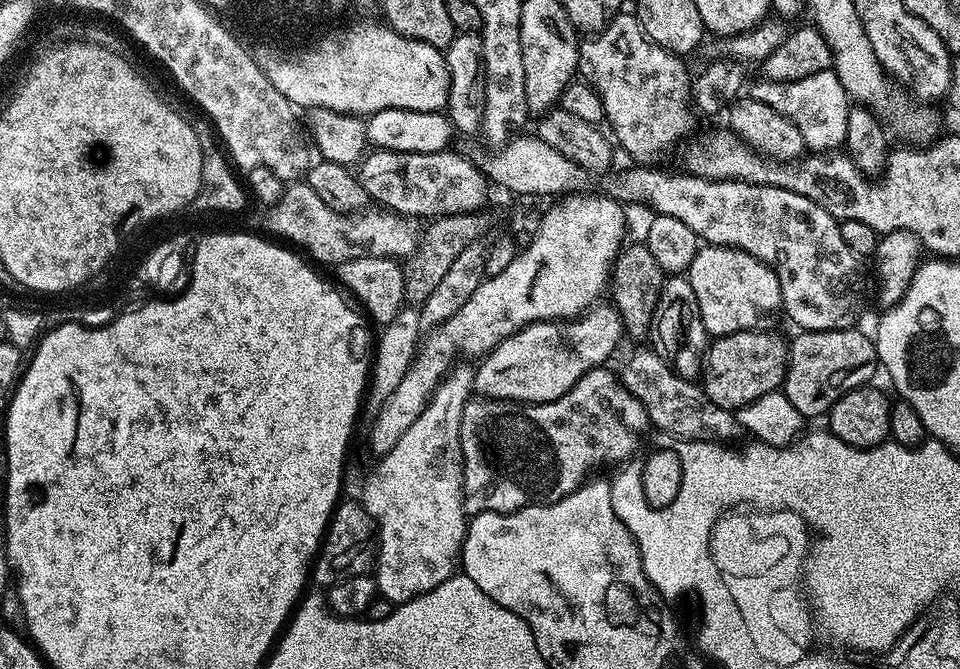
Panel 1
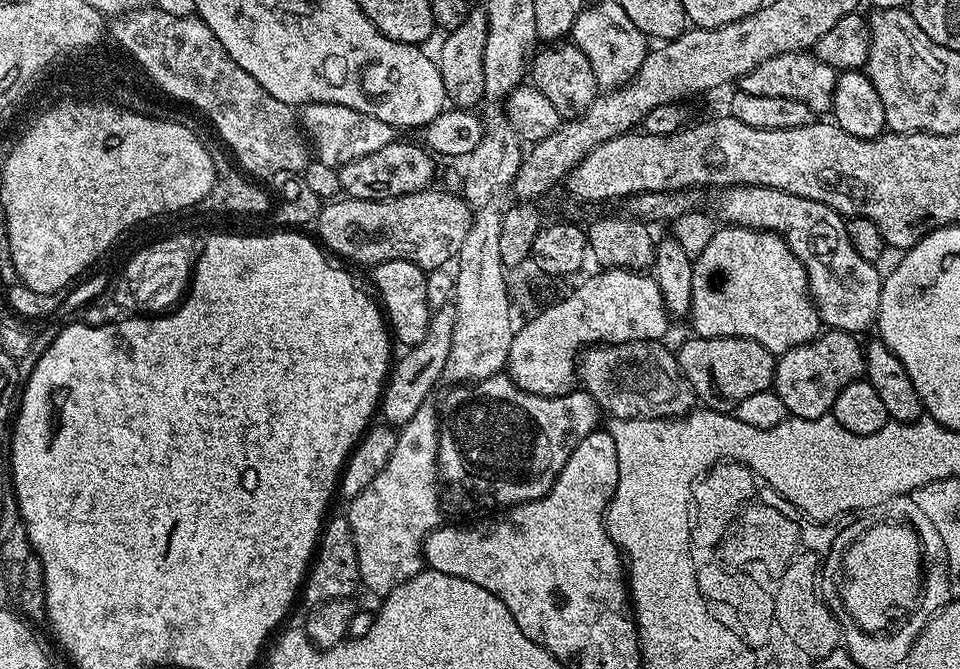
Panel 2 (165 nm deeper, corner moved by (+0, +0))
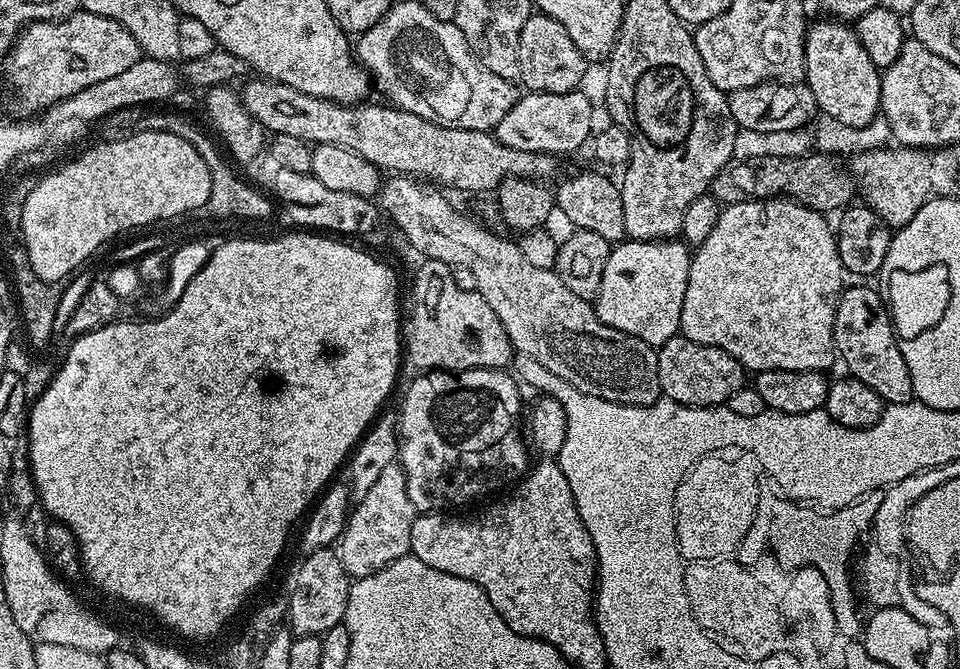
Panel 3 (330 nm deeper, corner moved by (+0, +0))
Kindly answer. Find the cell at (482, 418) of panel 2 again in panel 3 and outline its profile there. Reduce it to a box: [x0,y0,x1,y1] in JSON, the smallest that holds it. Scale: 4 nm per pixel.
[398,368,530,514]

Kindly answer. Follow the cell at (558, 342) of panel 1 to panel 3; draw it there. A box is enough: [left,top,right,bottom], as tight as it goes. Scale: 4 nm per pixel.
[594,238,692,346]

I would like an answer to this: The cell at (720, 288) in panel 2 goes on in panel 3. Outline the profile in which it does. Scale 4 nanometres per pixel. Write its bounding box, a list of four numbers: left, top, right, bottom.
[679,198,846,373]

